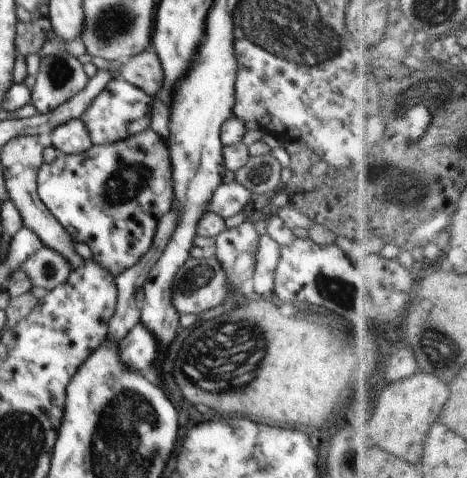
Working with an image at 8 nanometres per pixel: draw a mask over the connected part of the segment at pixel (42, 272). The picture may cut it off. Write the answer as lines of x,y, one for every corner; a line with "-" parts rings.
41,246
33,255
29,255
20,268
29,277
32,287
49,290
63,285
72,270
67,259
63,259
57,251
45,246

